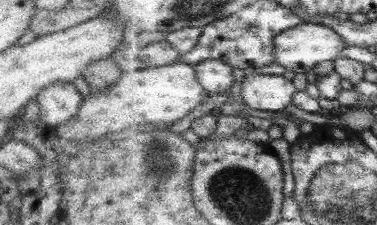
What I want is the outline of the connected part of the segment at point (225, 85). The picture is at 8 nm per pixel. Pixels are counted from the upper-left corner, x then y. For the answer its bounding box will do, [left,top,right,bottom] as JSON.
[195,59,234,97]

